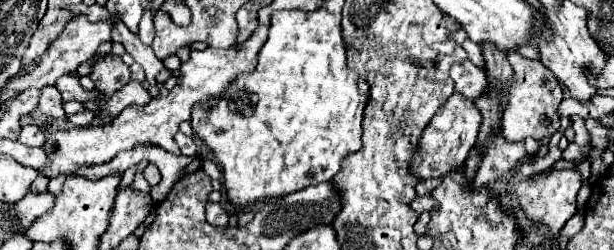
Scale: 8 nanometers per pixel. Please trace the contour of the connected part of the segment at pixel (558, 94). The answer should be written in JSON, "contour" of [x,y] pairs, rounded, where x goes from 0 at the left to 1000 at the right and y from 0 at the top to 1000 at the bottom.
{"contour":[[[829,216],[829,256],[836,272],[836,320],[829,344],[829,408],[819,448],[819,496],[816,528],[822,560],[842,568],[855,552],[884,560],[891,544],[901,544],[910,520],[910,456],[907,424],[917,400],[917,360],[907,312],[878,240],[862,240],[845,216]]]}

